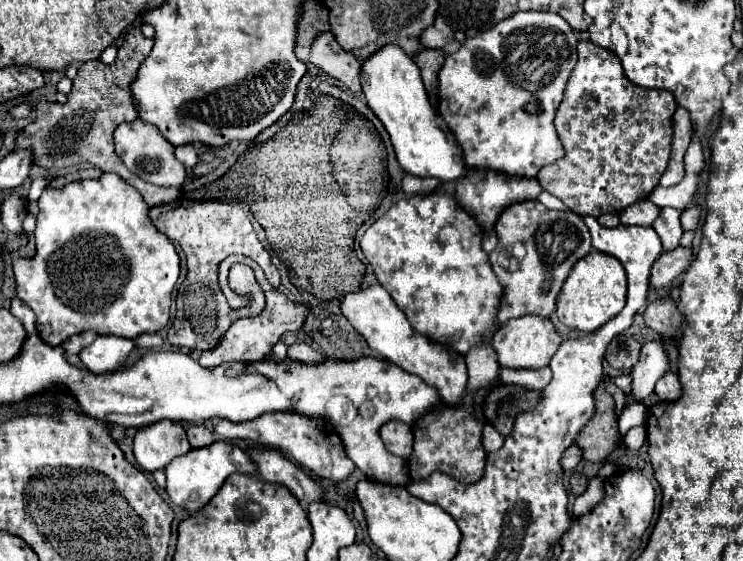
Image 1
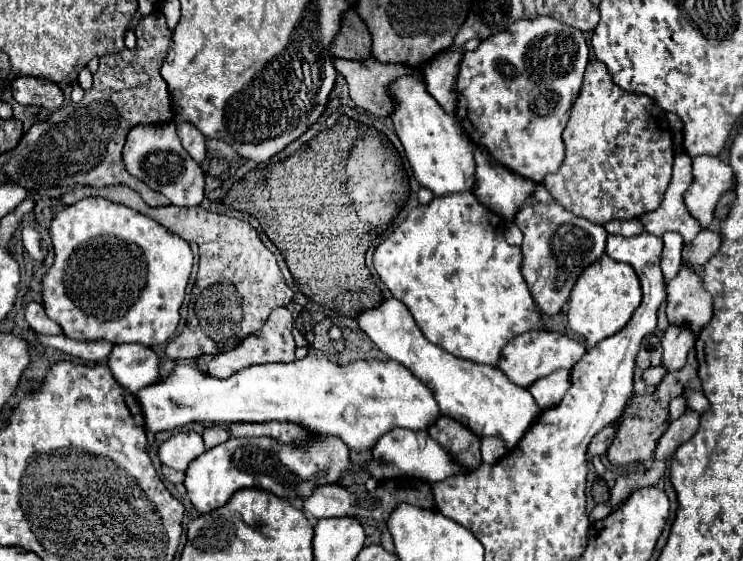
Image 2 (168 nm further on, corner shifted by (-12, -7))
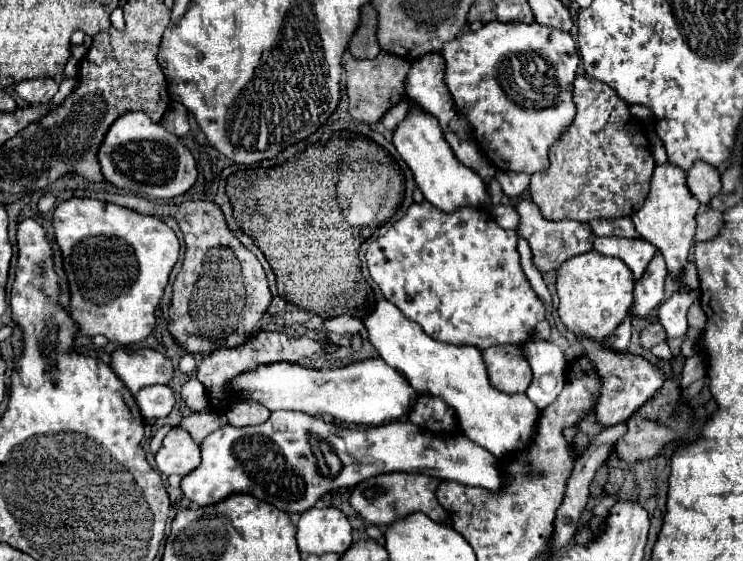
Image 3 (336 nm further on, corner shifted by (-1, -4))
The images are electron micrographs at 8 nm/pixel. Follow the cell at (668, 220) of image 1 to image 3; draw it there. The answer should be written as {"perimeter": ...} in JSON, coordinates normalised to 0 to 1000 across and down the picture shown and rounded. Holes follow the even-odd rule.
{"perimeter":[[[884,449],[879,456],[879,463],[873,467],[865,496],[855,506],[855,535],[852,535],[852,560],[865,567],[865,563],[873,563],[884,545],[887,538],[892,535],[892,503],[895,503],[895,492],[898,492],[898,478],[895,478],[895,463],[892,463],[892,453]]]}

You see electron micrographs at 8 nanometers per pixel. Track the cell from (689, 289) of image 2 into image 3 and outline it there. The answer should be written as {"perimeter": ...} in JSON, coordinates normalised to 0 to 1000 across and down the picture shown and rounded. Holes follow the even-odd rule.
{"perimeter":[[[895,289],[895,292],[887,292],[879,307],[876,342],[873,342],[868,364],[863,367],[863,374],[857,374],[849,385],[860,421],[868,424],[871,431],[876,431],[879,439],[884,439],[892,449],[895,467],[898,467],[898,481],[900,481],[900,492],[906,496],[906,503],[914,506],[914,517],[927,517],[927,524],[941,524],[941,517],[933,517],[930,510],[922,510],[922,503],[917,499],[917,485],[925,474],[927,442],[933,439],[935,381],[938,381],[941,367],[943,364],[930,349],[930,342],[922,332],[922,307],[914,296],[906,296],[903,289]]]}

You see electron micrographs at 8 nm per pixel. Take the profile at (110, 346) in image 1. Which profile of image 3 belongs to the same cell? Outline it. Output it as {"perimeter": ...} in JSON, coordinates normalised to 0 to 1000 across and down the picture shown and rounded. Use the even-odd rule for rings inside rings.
{"perimeter":[[[157,620],[149,631],[149,656],[176,702],[184,702],[192,688],[225,684],[233,674],[230,642],[203,620]]]}

